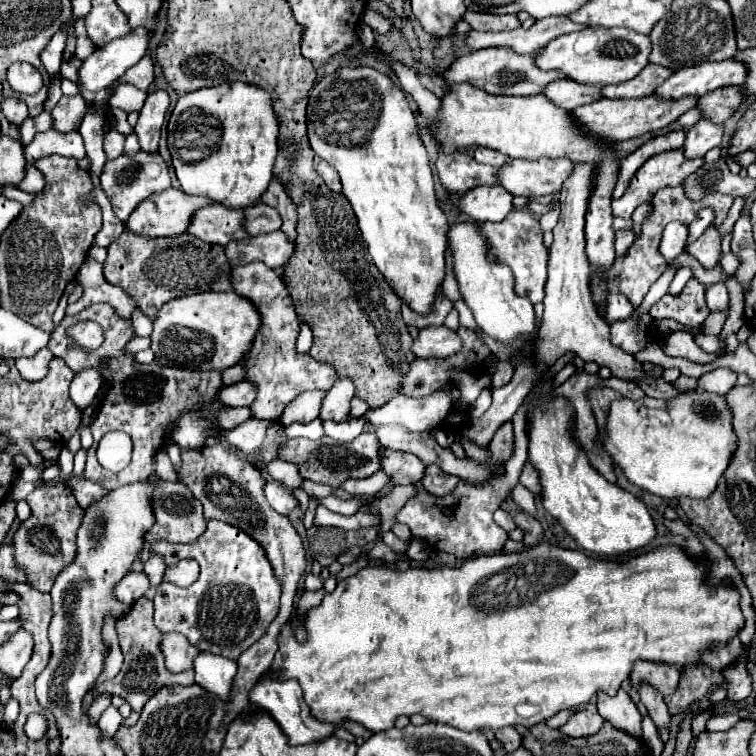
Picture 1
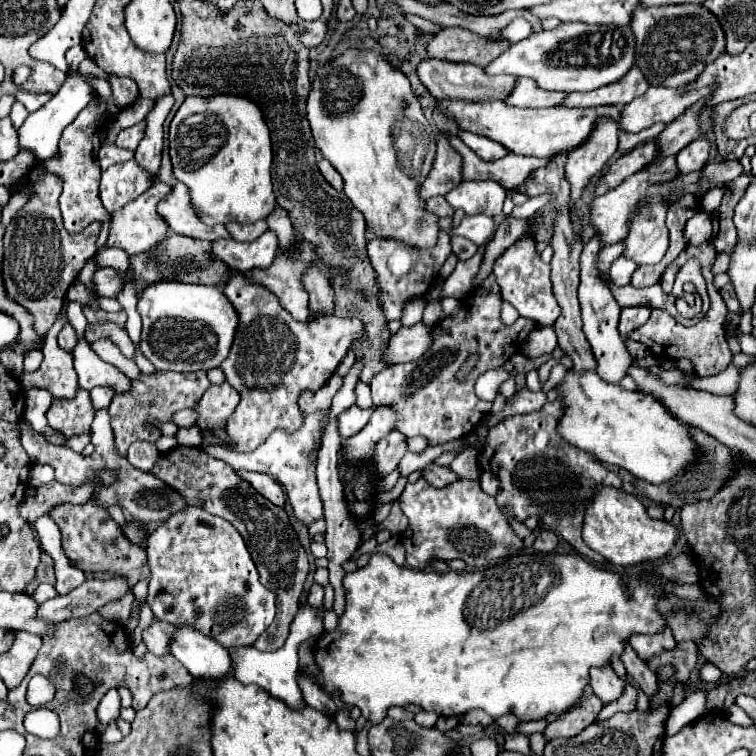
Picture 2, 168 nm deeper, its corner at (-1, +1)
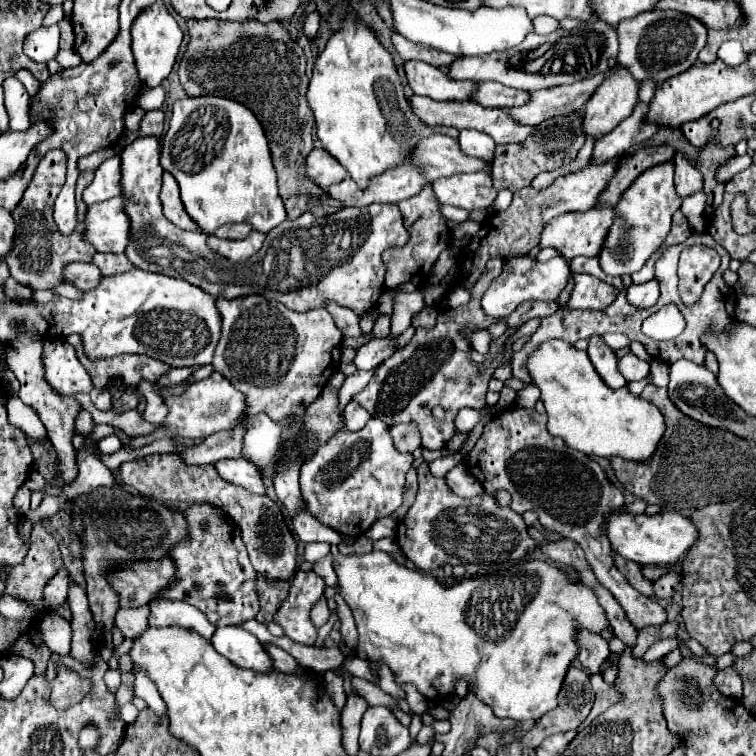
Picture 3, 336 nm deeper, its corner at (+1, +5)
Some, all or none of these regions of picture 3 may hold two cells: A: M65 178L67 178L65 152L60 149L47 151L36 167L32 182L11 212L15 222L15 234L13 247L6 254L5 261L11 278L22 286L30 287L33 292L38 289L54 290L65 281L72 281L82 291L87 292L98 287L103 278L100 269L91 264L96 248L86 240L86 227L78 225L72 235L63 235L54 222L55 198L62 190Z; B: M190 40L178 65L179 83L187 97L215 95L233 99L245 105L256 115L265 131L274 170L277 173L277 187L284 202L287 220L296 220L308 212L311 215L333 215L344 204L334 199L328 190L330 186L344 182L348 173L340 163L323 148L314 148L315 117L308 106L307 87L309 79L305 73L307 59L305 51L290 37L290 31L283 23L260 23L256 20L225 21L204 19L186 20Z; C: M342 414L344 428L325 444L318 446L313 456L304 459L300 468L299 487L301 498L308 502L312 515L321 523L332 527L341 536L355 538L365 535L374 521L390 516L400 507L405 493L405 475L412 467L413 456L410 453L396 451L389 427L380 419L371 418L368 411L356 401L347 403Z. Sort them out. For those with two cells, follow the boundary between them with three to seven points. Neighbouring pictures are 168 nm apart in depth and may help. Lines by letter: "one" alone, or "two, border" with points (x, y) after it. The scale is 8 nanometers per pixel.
A: two, border (90, 264), (88, 262), (71, 262), (63, 270), (65, 280)
B: two, border (313, 147), (305, 159), (306, 173), (326, 190)
C: two, border (371, 418), (358, 430), (344, 429)

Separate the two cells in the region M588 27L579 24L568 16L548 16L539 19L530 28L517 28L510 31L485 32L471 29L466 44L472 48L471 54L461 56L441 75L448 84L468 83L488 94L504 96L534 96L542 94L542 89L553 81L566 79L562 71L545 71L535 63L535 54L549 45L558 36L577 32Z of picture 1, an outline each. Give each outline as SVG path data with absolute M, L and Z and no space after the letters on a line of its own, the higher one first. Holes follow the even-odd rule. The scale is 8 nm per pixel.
M548 16L539 19L530 28L517 28L510 31L485 32L471 29L466 37L466 44L472 50L487 47L510 47L518 55L538 53L558 36L577 32L588 27L579 24L568 16Z
M487 47L472 51L471 54L461 56L453 62L441 75L448 84L468 83L485 90L488 94L524 97L542 94L546 85L566 79L562 71L545 71L538 68L534 53L518 55L510 47Z

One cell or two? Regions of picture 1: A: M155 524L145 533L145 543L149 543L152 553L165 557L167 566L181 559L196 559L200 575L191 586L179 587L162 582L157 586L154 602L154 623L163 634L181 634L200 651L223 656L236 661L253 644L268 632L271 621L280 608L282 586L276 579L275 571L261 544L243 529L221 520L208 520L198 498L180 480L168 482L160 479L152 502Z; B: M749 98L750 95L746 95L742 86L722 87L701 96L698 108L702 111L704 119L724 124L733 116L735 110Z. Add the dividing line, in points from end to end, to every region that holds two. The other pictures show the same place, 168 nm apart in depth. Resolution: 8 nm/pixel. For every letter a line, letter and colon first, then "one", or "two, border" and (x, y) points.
A: two, border (208, 520), (204, 530), (189, 543), (172, 543), (163, 539), (154, 540), (150, 543)
B: one

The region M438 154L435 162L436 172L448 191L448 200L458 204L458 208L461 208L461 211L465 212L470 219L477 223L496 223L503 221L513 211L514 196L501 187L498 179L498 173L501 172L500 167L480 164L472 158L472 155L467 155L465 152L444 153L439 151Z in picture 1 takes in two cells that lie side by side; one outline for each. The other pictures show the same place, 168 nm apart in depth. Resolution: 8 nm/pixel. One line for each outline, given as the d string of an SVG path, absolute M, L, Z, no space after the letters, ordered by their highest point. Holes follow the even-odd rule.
M439 151L435 166L438 178L448 193L466 194L477 186L498 186L500 167L480 164L465 152Z
M501 185L477 186L466 194L447 195L450 202L458 204L458 208L477 223L501 222L514 209L514 196Z

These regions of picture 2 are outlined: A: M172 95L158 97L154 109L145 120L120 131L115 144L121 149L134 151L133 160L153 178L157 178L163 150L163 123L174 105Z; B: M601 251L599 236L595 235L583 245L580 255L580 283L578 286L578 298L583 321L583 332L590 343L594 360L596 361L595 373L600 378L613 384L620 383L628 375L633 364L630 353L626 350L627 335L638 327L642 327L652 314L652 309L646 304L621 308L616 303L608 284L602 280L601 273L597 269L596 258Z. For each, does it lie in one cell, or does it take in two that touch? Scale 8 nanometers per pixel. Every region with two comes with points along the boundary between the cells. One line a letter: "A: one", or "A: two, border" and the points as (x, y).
A: two, border (145, 119), (146, 126), (134, 151)
B: two, border (621, 308), (617, 328), (619, 335), (625, 341)

